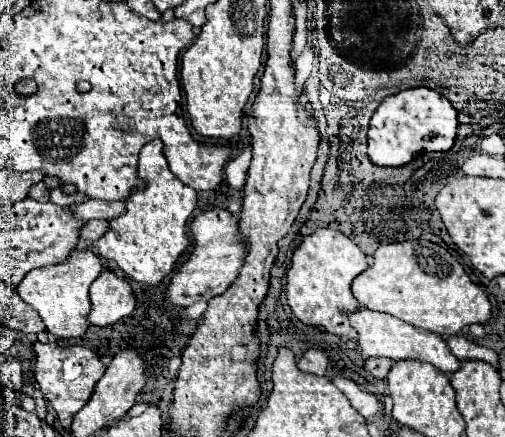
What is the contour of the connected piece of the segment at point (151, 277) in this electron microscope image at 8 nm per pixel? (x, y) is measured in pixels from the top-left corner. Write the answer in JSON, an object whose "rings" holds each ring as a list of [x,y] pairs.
{"rings":[[[158,139],[142,147],[138,173],[146,181],[146,189],[134,191],[126,199],[128,211],[110,221],[110,231],[94,241],[94,247],[104,259],[114,261],[134,281],[158,287],[174,271],[180,255],[190,247],[188,221],[196,209],[196,191],[170,171]]]}

